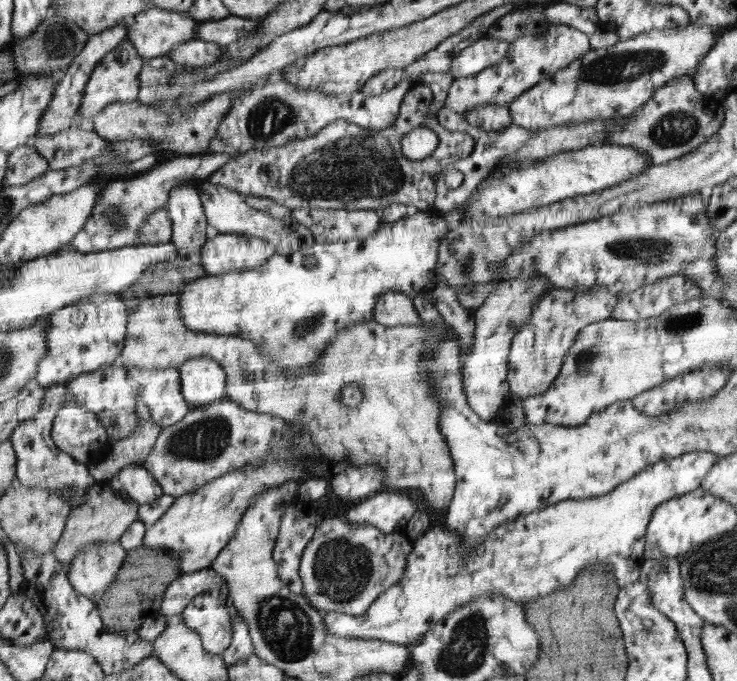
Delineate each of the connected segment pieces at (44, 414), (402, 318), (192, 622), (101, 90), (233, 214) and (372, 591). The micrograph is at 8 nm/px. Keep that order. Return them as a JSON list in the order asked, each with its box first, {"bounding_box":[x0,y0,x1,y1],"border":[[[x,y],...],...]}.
[{"bounding_box":[9,380,94,510],"border":[[[72,380],[46,388],[41,412],[34,419],[16,426],[15,433],[9,440],[17,456],[16,476],[21,484],[28,487],[47,488],[52,495],[64,491],[65,488],[71,488],[74,491],[72,494],[74,510],[84,501],[84,497],[87,497],[88,489],[94,484],[94,478],[88,471],[88,464],[81,463],[66,451],[61,451],[51,438],[51,430],[54,428],[58,410],[69,403],[68,386],[70,386],[70,382]]]},{"bounding_box":[373,290,422,326],"border":[[[387,290],[379,298],[373,310],[373,320],[387,326],[418,325],[422,322],[412,299],[401,290]]]},{"bounding_box":[182,592,232,656],"border":[[[206,592],[194,597],[183,610],[182,617],[189,629],[200,634],[203,647],[214,656],[220,656],[232,646],[232,614],[222,595]]]},{"bounding_box":[78,40,145,120],"border":[[[128,40],[120,42],[114,50],[105,54],[104,58],[91,72],[90,78],[86,83],[83,99],[78,110],[83,120],[92,120],[96,114],[104,110],[105,106],[111,102],[120,101],[122,104],[137,101],[141,86],[140,74],[145,61],[140,56],[136,46],[133,45],[133,42]]]},{"bounding_box":[199,182,316,256],"border":[[[207,182],[200,188],[199,195],[202,201],[207,224],[214,226],[222,234],[246,234],[267,239],[271,242],[278,254],[286,256],[304,247],[312,246],[316,243],[313,228],[307,227],[304,223],[299,223],[293,216],[276,218],[263,210],[253,209],[247,205],[246,198],[239,192],[227,189],[225,186],[218,186]]]},{"bounding_box":[299,516,413,616],"border":[[[332,516],[324,518],[316,529],[315,536],[307,544],[299,566],[299,574],[303,579],[303,592],[321,613],[339,612],[360,616],[367,612],[370,605],[391,586],[396,586],[403,580],[408,556],[413,552],[412,544],[406,534],[385,533],[378,527],[368,523],[353,523],[347,516]]]}]

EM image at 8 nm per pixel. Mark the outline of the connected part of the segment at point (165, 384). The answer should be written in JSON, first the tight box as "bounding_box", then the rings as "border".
{"bounding_box":[125,368,189,428],"border":[[[125,368],[138,387],[136,398],[150,411],[161,428],[176,425],[187,416],[189,404],[182,392],[182,379],[176,368],[146,370]]]}

